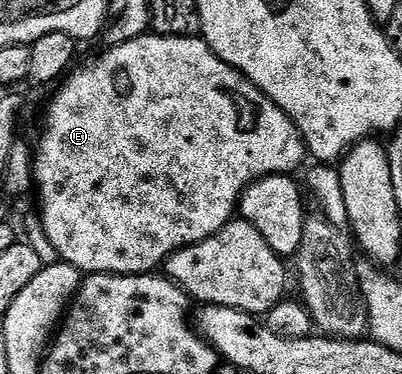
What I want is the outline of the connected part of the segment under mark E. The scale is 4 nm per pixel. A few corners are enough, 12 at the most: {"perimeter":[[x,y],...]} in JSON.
{"perimeter":[[150,32],[56,87],[41,226],[154,273],[307,158],[204,38]]}

